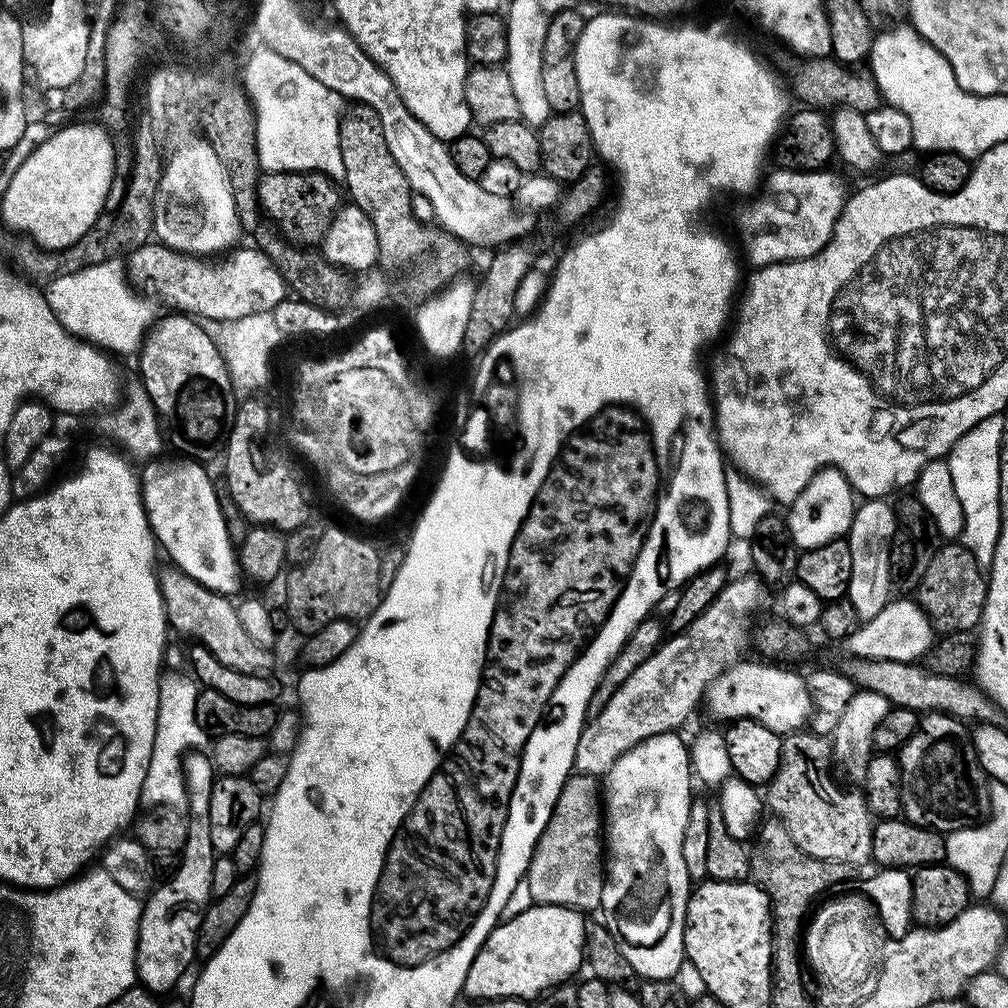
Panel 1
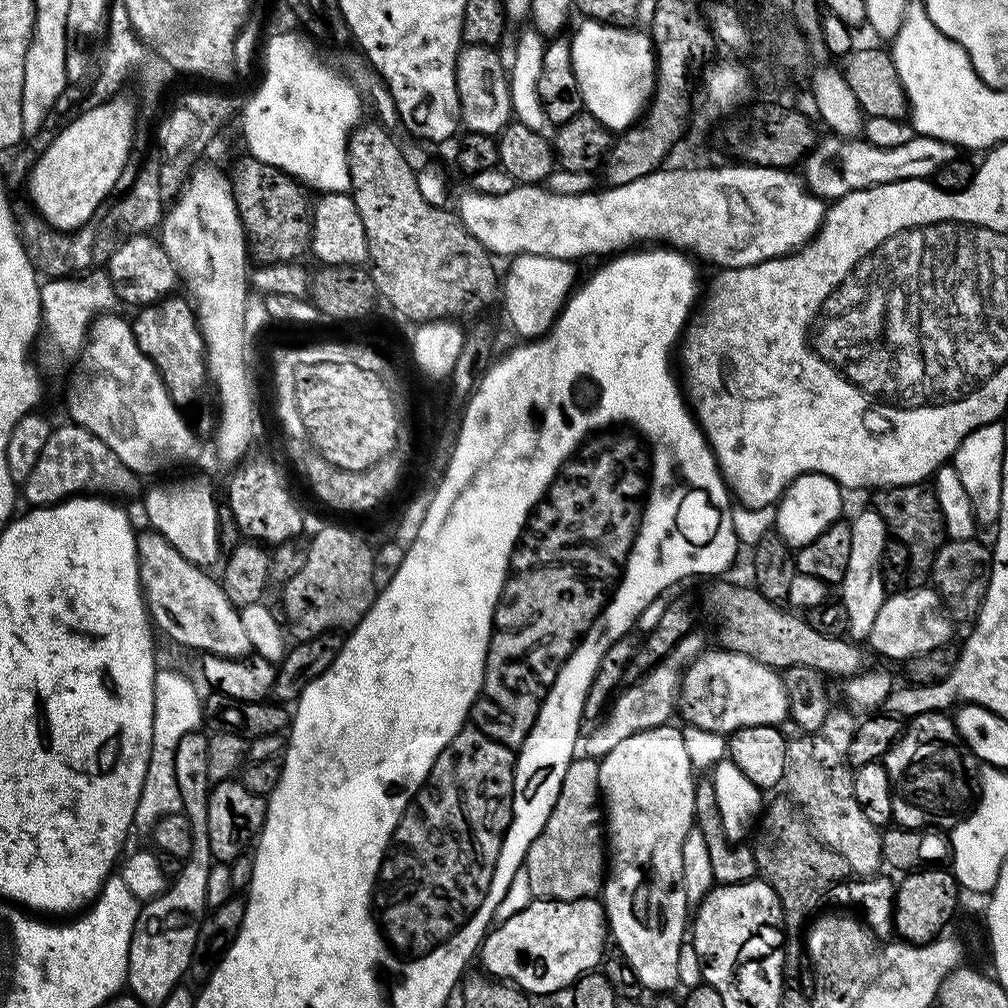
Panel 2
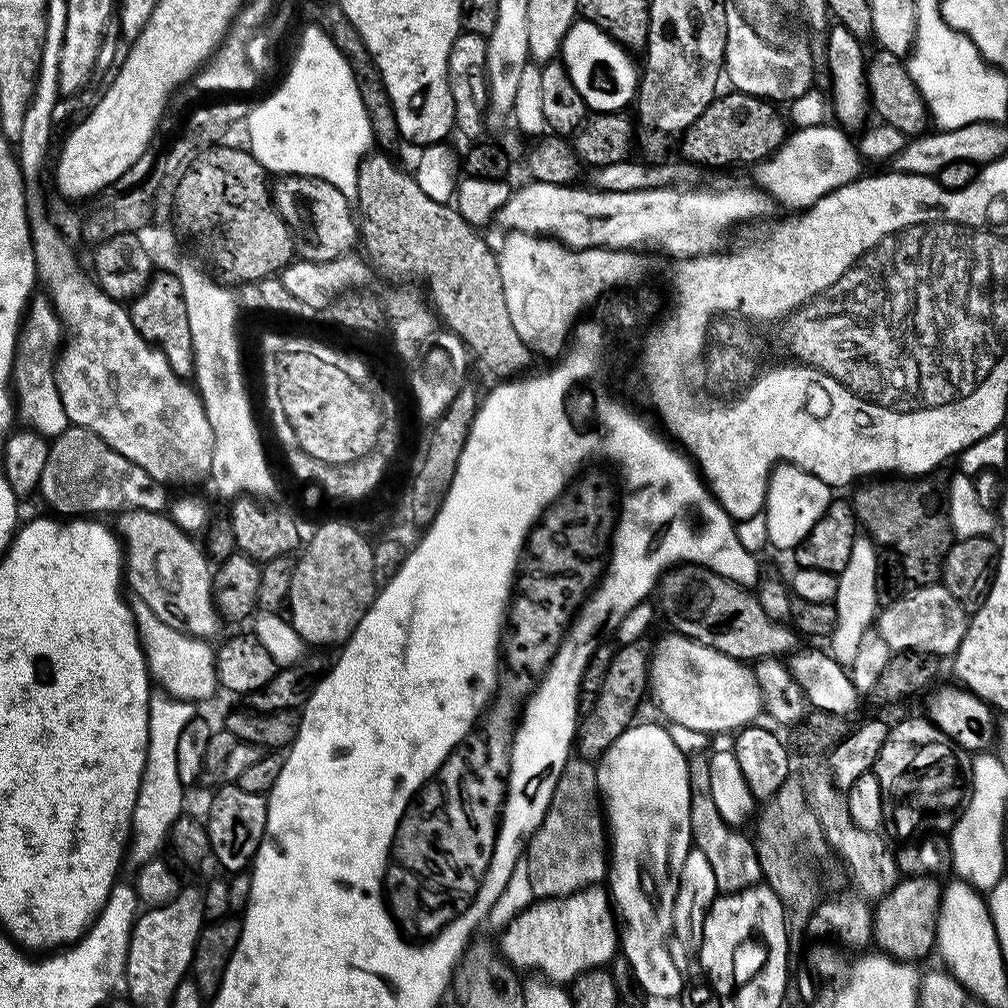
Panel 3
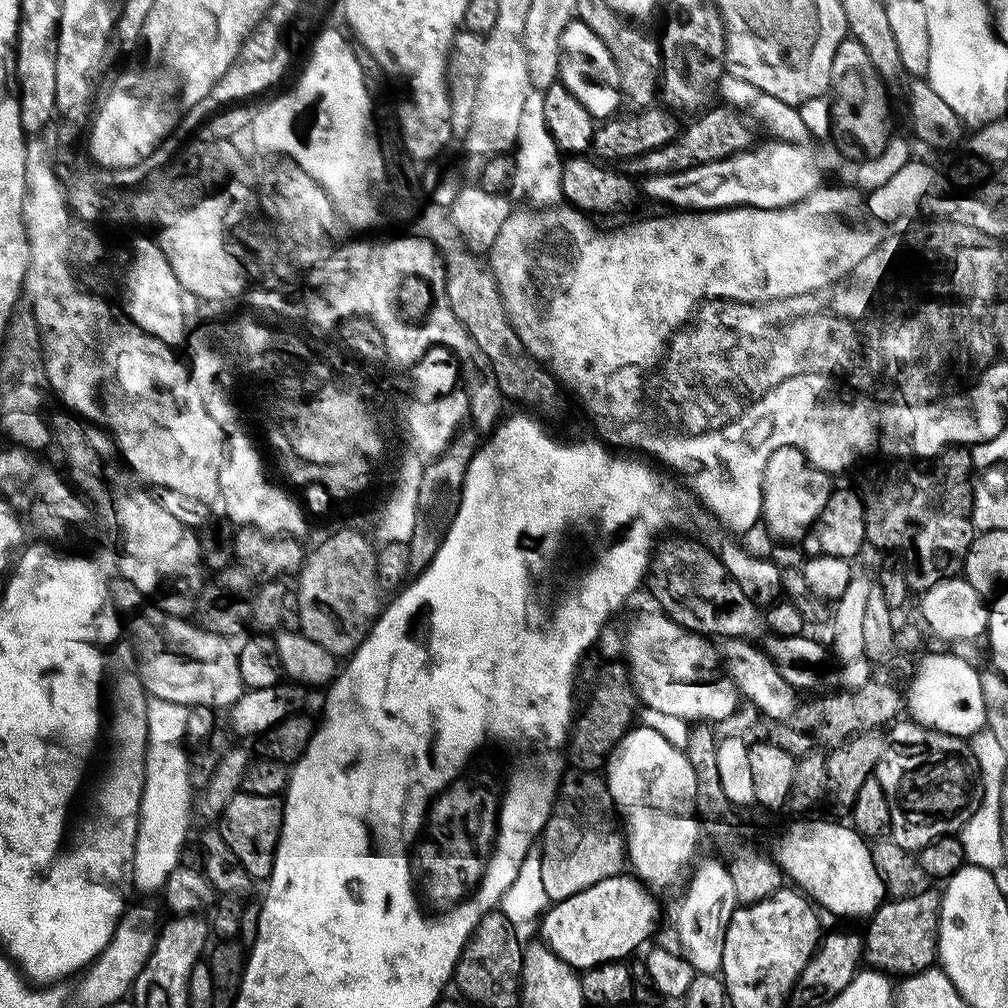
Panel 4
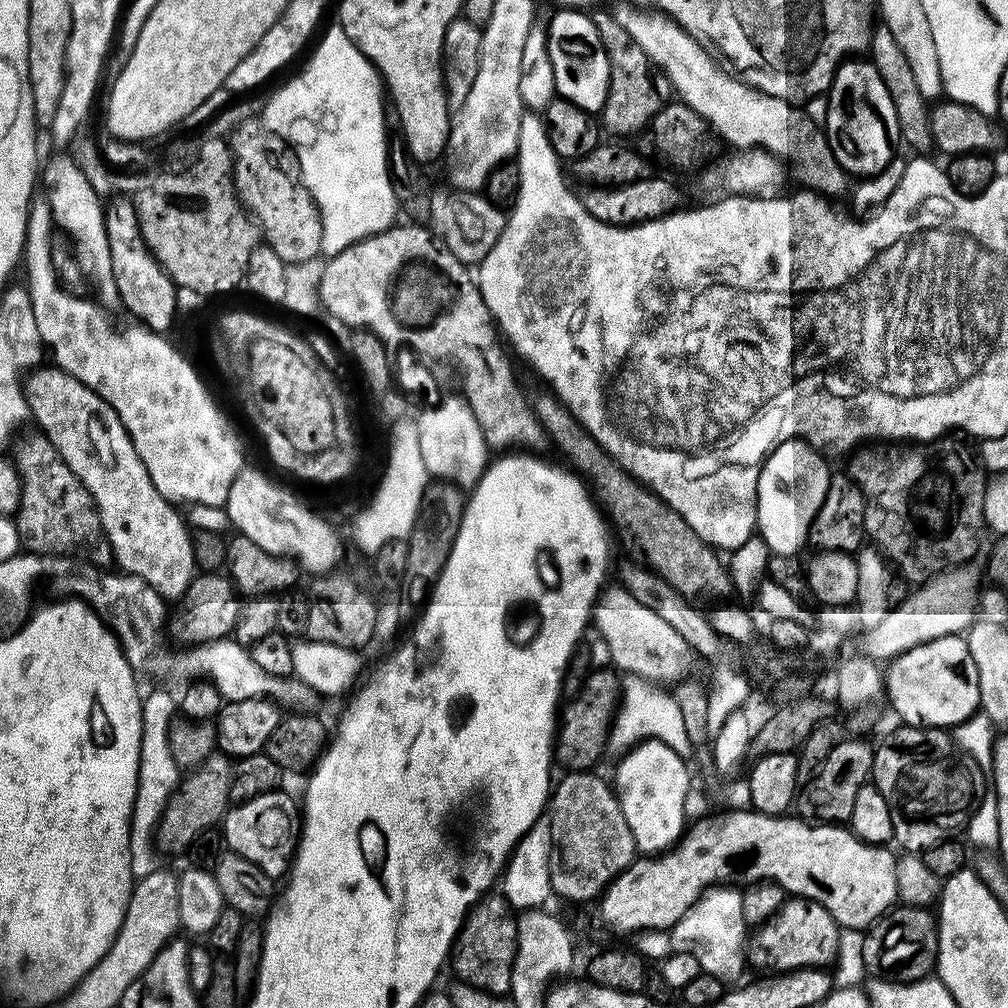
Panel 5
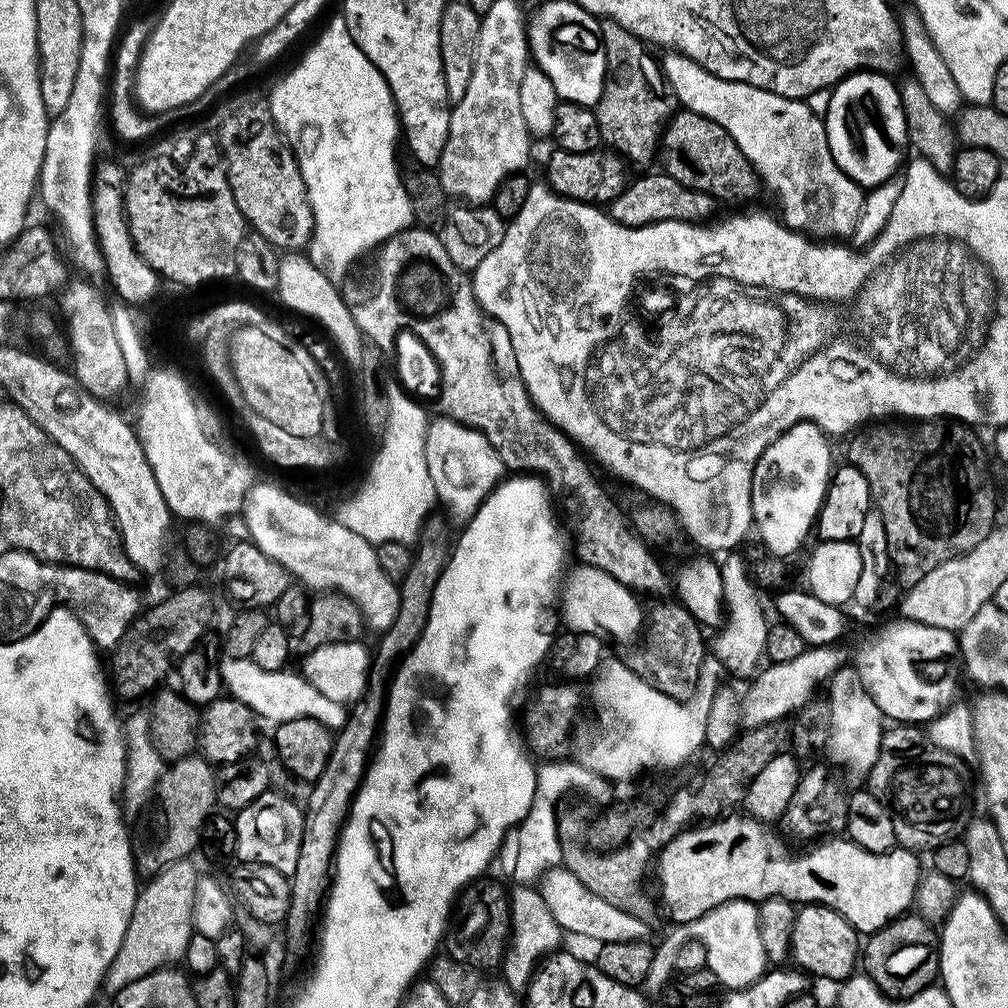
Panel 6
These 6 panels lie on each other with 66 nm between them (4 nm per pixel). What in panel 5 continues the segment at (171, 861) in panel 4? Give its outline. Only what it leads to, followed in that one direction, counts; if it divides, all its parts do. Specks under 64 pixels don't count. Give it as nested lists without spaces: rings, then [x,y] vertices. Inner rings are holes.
[[[152,692],[143,697],[142,703],[142,740],[140,742],[140,769],[138,770],[138,786],[132,807],[132,833],[130,834],[130,854],[132,855],[132,875],[139,878],[157,871],[154,849],[156,827],[160,825],[160,815],[168,804],[168,799],[176,791],[181,779],[182,770],[174,762],[174,754],[170,750],[168,731],[178,712],[178,704],[168,692]]]

